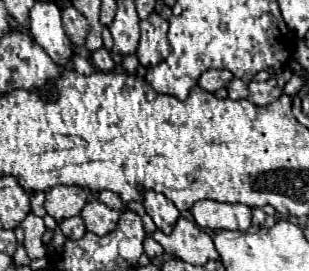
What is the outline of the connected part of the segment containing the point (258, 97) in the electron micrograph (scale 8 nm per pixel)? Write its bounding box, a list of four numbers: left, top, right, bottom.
[248,78,282,106]

